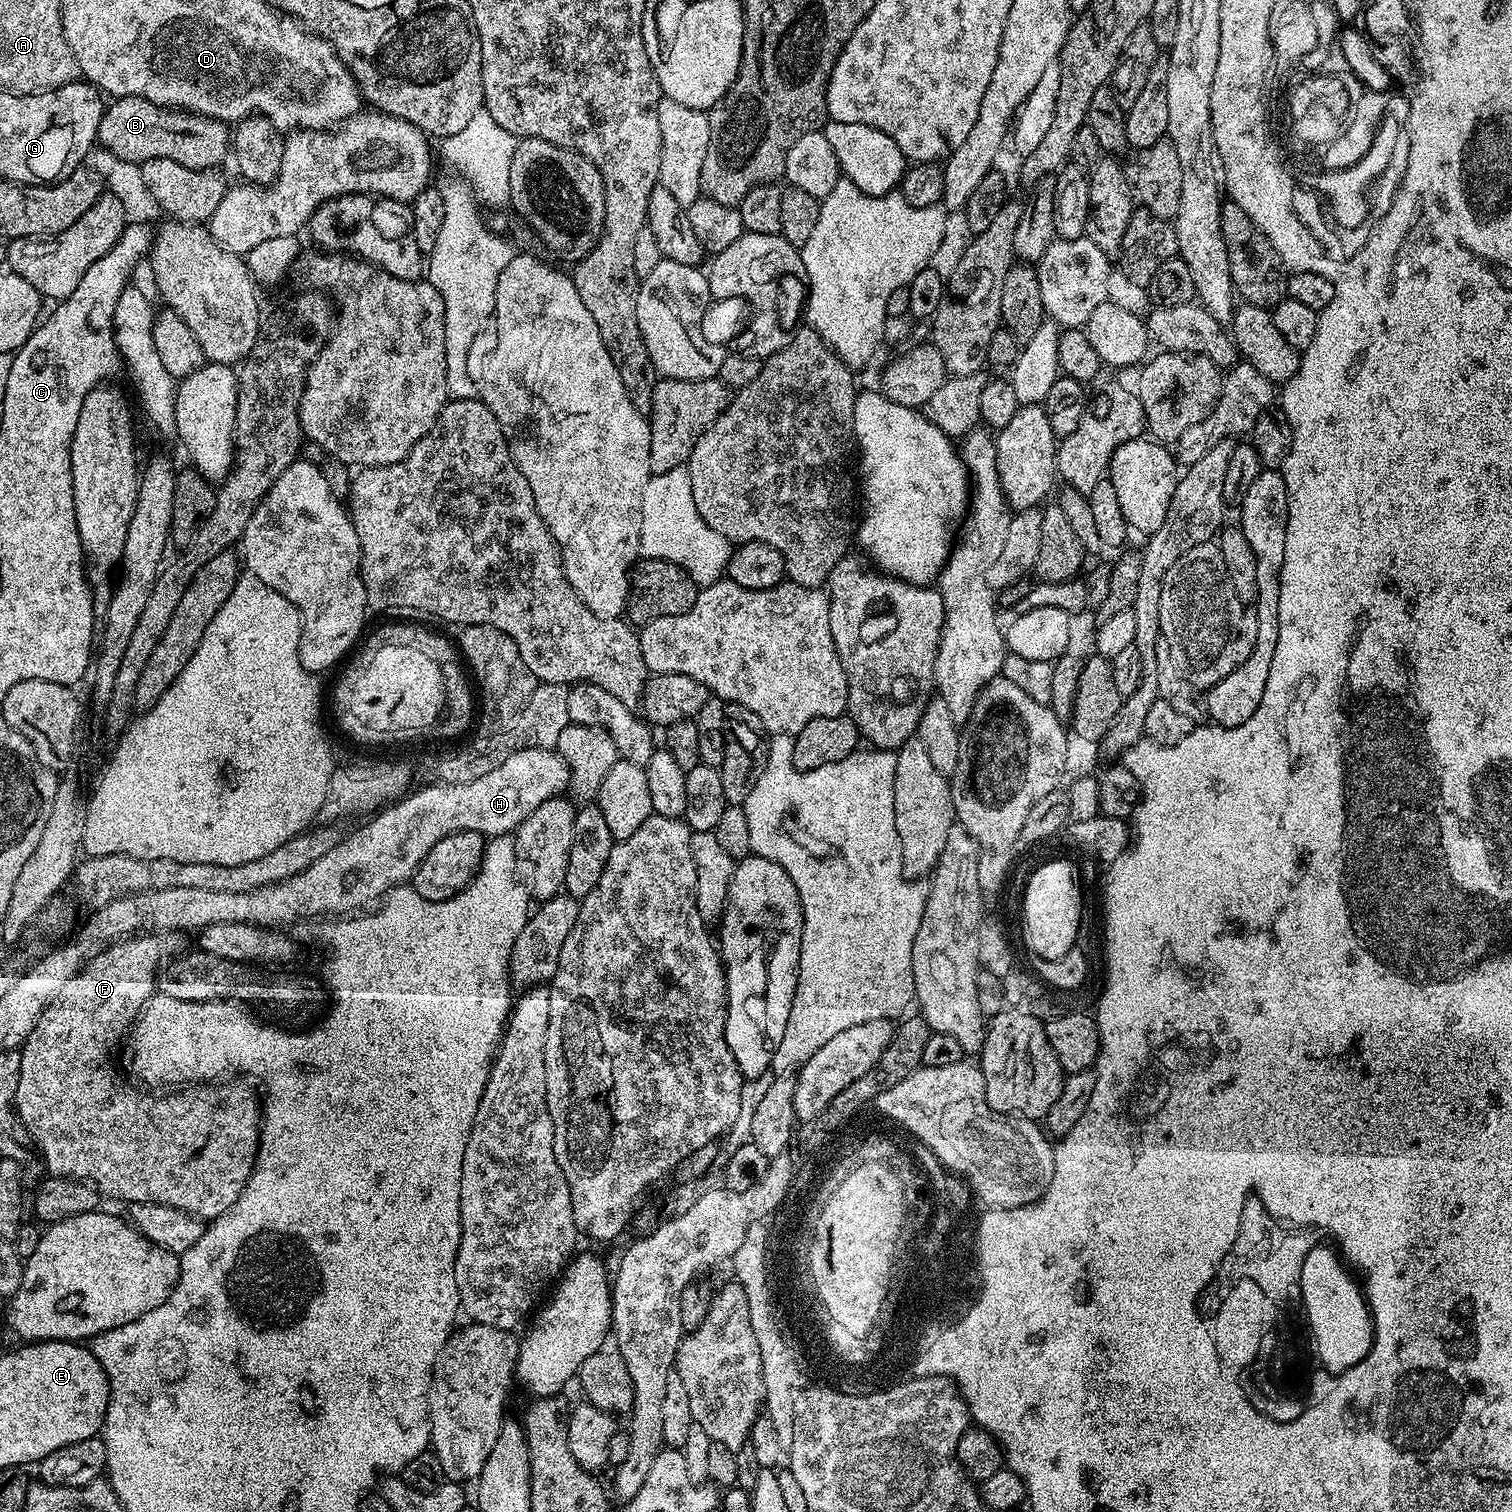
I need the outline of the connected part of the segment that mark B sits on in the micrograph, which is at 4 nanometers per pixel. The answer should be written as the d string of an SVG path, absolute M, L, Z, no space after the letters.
M122 96L104 109L98 144L101 149L139 166L150 159L174 159L186 167L212 170L217 167L215 164L223 162L224 155L229 155L230 128L219 120L195 116L193 112L160 108L154 102L146 102L146 98Z

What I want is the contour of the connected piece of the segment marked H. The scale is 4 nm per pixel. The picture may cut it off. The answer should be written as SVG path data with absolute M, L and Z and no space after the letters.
M540 749L518 750L502 766L472 782L435 783L417 792L409 791L403 798L365 819L361 828L340 839L338 856L342 856L344 868L354 868L354 878L358 880L358 884L348 884L348 894L364 894L366 899L370 894L372 902L380 898L391 884L400 886L411 881L412 873L422 858L430 854L430 846L455 832L479 832L485 838L515 833L520 823L542 806Z

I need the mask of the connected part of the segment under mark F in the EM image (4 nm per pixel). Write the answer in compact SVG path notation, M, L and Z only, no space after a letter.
M136 934L131 938L115 941L108 947L101 949L96 956L85 963L84 967L50 1002L48 1009L38 1018L38 1026L26 1038L24 1047L19 1049L20 1054L20 1081L18 1082L18 1094L16 1095L16 1111L20 1114L20 1121L28 1128L28 1133L32 1135L32 1143L38 1156L44 1159L47 1170L53 1176L66 1176L70 1180L82 1180L93 1185L97 1192L105 1197L117 1196L128 1204L138 1202L154 1202L155 1204L165 1204L174 1206L178 1210L184 1210L190 1215L199 1218L204 1222L211 1222L216 1217L221 1216L227 1208L234 1206L238 1194L246 1186L246 1182L256 1171L256 1152L260 1148L260 1122L262 1119L262 1104L248 1088L216 1088L220 1086L188 1086L183 1090L172 1090L169 1096L164 1094L149 1094L139 1087L127 1088L120 1084L116 1077L116 1072L112 1069L112 1051L121 1047L122 1041L127 1037L131 1027L136 1023L136 1017L143 1009L145 996L148 996L152 984L153 965L157 959L166 954L166 948L159 935L156 934Z

